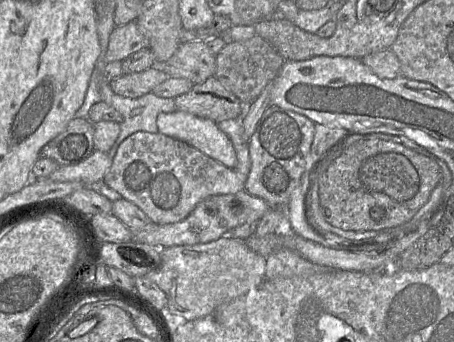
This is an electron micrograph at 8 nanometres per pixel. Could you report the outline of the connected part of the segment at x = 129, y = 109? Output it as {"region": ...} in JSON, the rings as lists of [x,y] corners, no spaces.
{"region":[[[104,74],[101,76],[99,84],[101,100],[114,107],[123,117],[119,136],[107,153],[109,158],[113,159],[119,145],[128,136],[138,131],[158,133],[157,116],[177,109],[174,99],[158,97],[152,92],[139,98],[122,97],[111,89],[110,81]]]}

